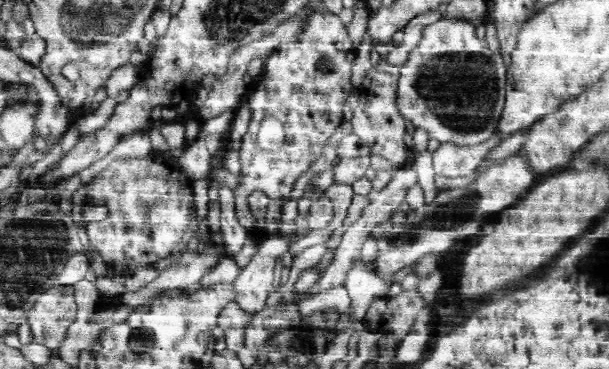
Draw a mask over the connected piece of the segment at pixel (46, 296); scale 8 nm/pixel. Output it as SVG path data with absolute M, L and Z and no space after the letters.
M58 283L47 289L29 311L27 323L32 329L34 341L55 349L76 309L73 287Z

